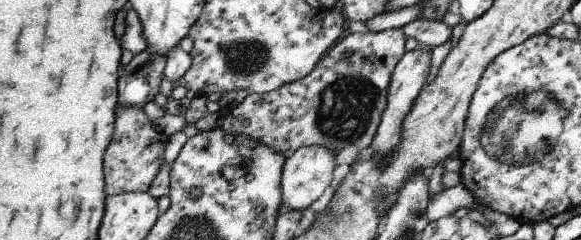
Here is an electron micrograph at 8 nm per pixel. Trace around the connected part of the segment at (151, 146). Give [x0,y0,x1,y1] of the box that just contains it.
[103,108,169,196]

